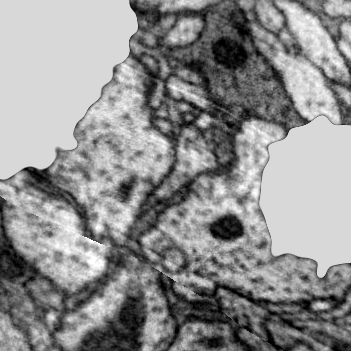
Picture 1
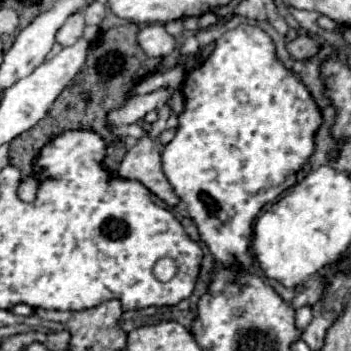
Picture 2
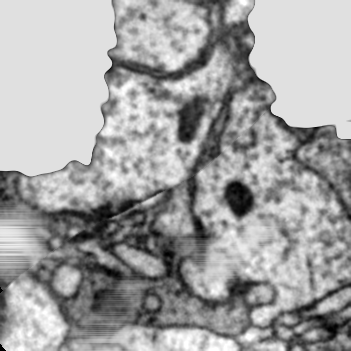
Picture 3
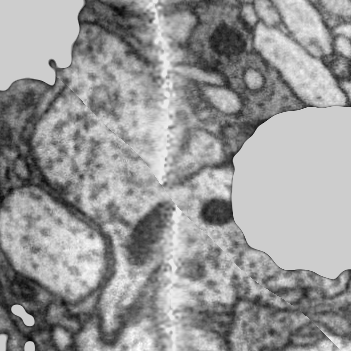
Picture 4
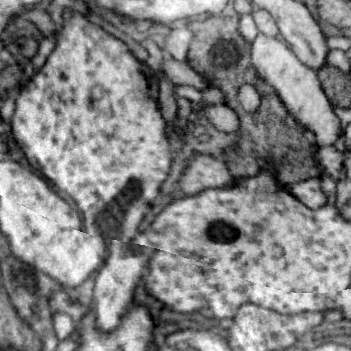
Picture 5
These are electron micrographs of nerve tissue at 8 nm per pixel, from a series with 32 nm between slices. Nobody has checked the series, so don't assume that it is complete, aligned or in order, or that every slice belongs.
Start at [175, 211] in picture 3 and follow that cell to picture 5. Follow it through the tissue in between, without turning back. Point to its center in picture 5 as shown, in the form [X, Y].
[208, 172]

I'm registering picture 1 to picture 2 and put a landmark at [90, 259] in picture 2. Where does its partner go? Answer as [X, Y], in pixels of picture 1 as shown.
[246, 255]

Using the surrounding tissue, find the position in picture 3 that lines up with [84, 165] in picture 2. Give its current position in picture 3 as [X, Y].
[208, 264]

